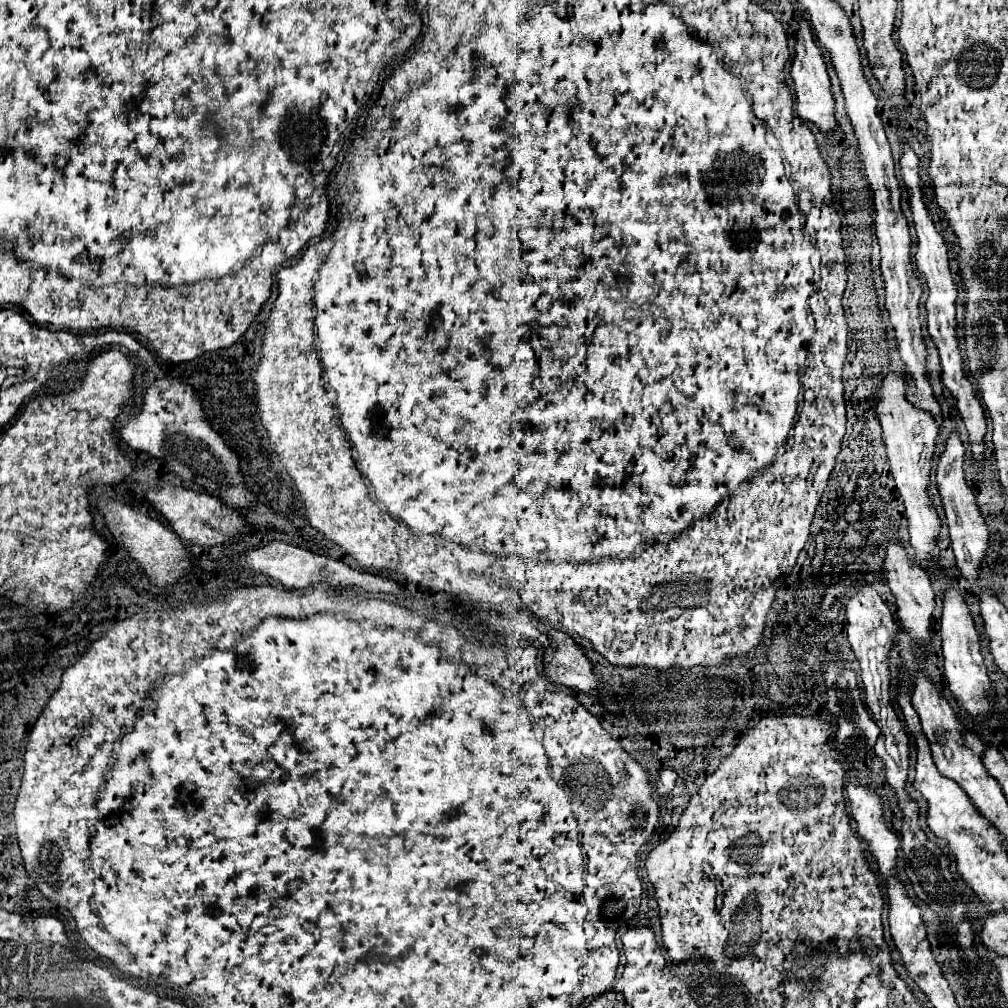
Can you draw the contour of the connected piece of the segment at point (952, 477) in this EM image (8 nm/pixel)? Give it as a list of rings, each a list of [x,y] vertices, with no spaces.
[[[951,432],[947,442],[945,442],[945,452],[941,452],[939,456],[939,464],[937,464],[937,486],[939,486],[939,494],[941,494],[941,502],[947,514],[947,524],[949,524],[949,534],[951,534],[951,548],[955,552],[955,562],[957,568],[961,570],[963,578],[973,580],[977,576],[977,570],[981,566],[981,560],[987,554],[987,538],[989,538],[989,530],[985,526],[983,516],[979,514],[979,508],[975,504],[975,494],[969,488],[969,484],[965,482],[965,470],[963,470],[963,460],[965,460],[965,448],[959,440],[959,432]]]

